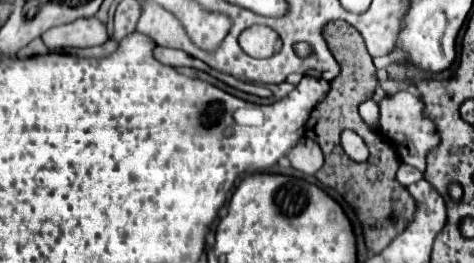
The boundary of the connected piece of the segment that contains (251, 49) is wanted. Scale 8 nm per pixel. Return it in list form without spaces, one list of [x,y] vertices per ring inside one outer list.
[[[253,25],[245,31],[245,43],[239,45],[251,57],[271,57],[281,49],[281,39],[273,29]]]

